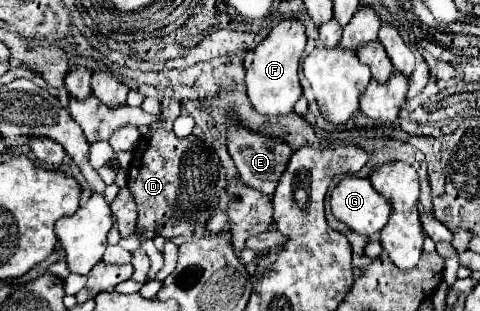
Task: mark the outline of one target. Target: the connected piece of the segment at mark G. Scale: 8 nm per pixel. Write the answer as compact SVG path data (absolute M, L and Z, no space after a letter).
M346 177L338 183L338 187L332 191L330 197L330 209L340 223L344 223L348 229L364 237L378 233L390 217L390 205L374 191L368 179L360 179L360 177Z

